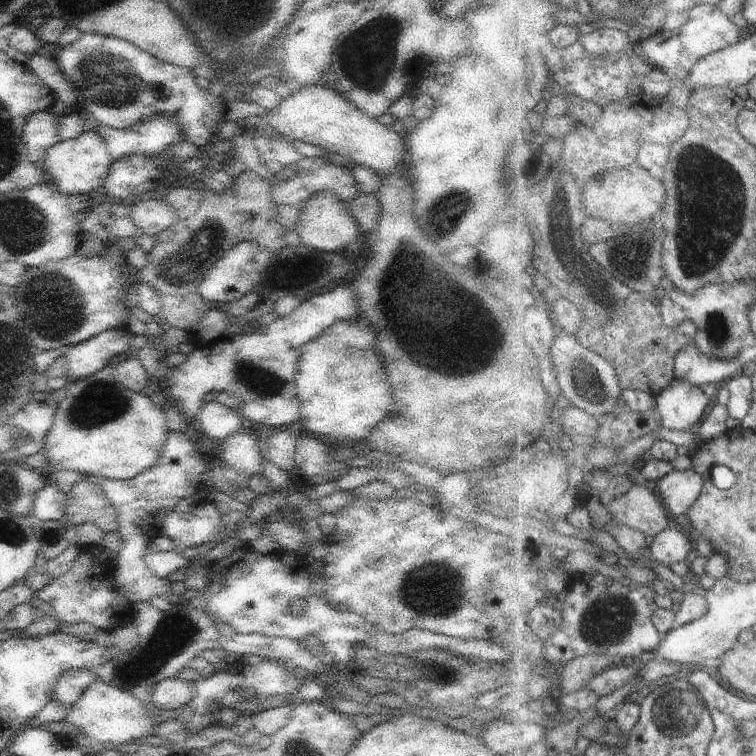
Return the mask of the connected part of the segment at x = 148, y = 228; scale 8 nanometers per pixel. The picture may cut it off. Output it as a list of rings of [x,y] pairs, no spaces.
[[[156,198],[149,200],[135,200],[127,203],[129,216],[143,233],[158,236],[176,220],[176,210],[166,200]]]

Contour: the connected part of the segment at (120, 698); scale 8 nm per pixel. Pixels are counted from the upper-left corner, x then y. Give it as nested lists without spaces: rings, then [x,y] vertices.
[[[94,680],[90,688],[86,688],[84,696],[67,711],[65,720],[73,723],[78,729],[93,738],[94,742],[120,745],[146,736],[156,736],[156,728],[160,724],[150,718],[151,709],[144,702],[132,696],[131,692],[106,684],[102,680]]]

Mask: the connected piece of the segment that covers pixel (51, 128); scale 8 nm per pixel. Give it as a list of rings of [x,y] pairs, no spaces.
[[[48,110],[35,112],[26,120],[22,138],[28,158],[43,168],[48,150],[61,140],[60,119]]]

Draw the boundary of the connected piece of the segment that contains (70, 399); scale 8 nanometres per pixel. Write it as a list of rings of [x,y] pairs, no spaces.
[[[110,364],[100,372],[74,380],[68,388],[68,396],[59,402],[53,425],[48,431],[40,453],[40,463],[54,470],[73,470],[94,477],[128,480],[152,468],[168,440],[168,418],[148,398],[148,392],[136,394],[114,379],[114,365]]]

